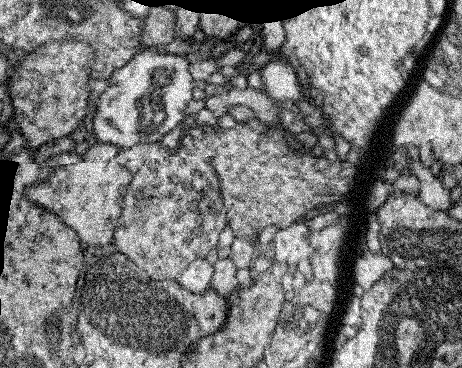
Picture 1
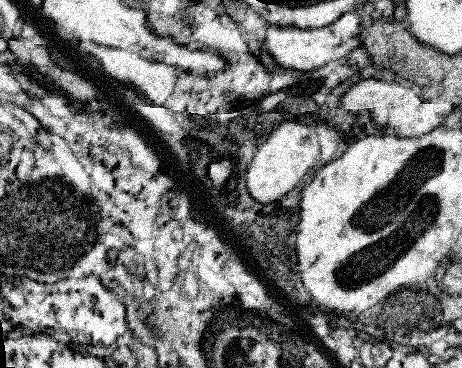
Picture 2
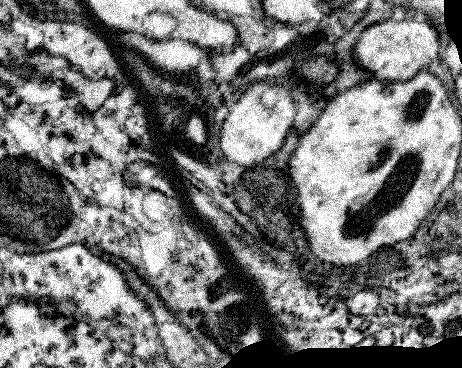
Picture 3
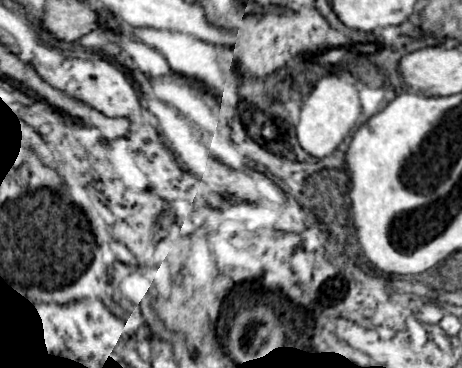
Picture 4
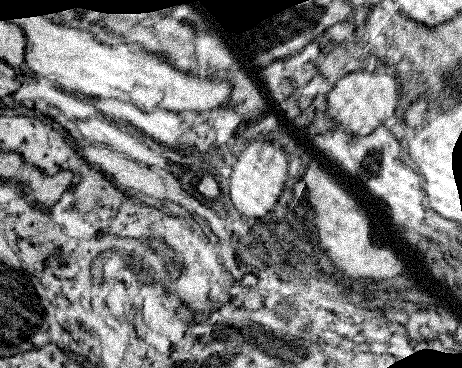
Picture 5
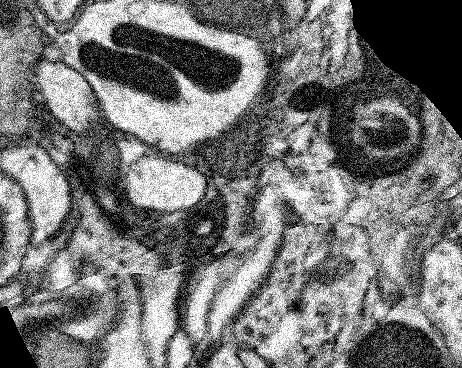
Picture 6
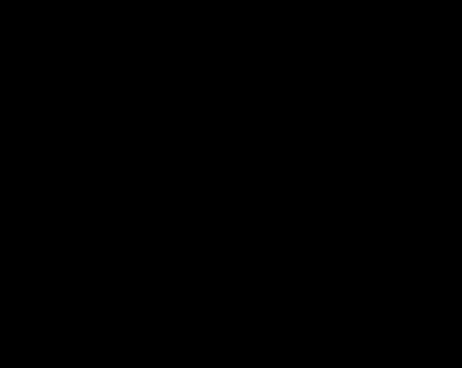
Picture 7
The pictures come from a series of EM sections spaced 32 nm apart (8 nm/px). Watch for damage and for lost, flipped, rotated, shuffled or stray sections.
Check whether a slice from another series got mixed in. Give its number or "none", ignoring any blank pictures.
1

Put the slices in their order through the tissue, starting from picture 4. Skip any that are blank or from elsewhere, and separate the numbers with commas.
4, 6, 2, 5, 3

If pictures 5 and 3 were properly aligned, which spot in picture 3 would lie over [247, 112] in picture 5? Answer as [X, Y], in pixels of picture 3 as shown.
[251, 53]

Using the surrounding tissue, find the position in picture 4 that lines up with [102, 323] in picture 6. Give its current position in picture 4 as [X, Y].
[219, 7]

